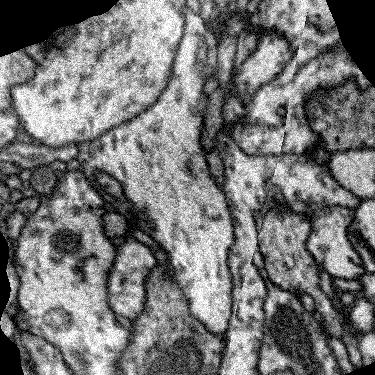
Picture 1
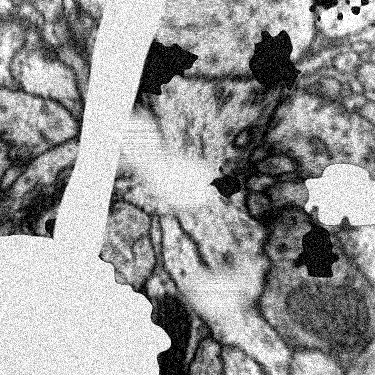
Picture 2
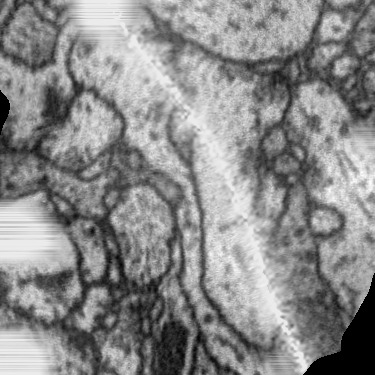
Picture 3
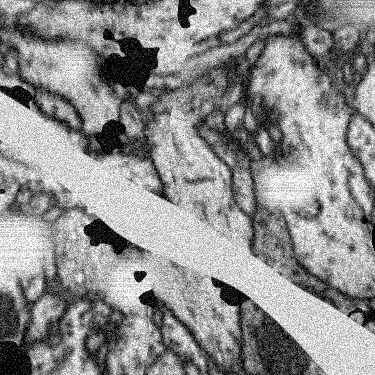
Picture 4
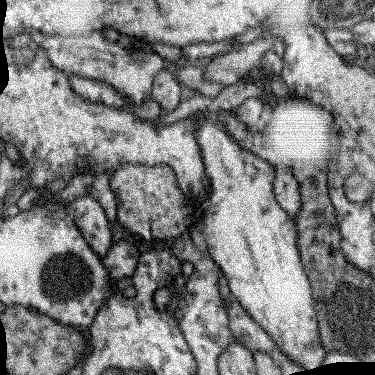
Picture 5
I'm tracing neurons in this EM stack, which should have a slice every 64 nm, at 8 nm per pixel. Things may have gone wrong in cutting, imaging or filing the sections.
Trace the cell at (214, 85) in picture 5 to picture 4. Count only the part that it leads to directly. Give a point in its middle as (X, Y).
(146, 100)

